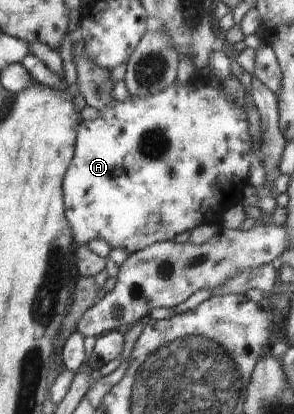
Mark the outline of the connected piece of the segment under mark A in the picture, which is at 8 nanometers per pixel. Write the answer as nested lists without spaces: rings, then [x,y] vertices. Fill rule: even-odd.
[[[195,72],[189,83],[185,85],[178,86],[175,83],[152,96],[132,98],[128,103],[113,99],[102,109],[102,113],[98,113],[96,119],[89,121],[80,119],[74,156],[65,172],[62,183],[64,212],[74,235],[74,244],[85,246],[92,239],[103,239],[110,245],[111,249],[125,249],[128,254],[132,254],[145,249],[149,244],[171,241],[175,235],[191,231],[201,224],[217,224],[229,207],[241,203],[242,189],[246,184],[249,184],[249,167],[255,156],[251,154],[248,121],[241,119],[241,115],[246,112],[246,109],[238,108],[229,102],[221,86],[221,81],[217,81],[213,77],[203,78]]]

